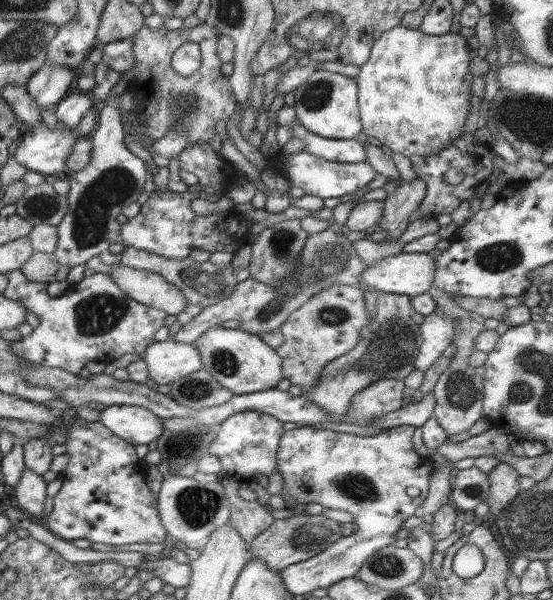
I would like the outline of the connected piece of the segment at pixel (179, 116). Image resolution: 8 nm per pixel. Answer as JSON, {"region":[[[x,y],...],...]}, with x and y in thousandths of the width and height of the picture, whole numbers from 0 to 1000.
{"region":[[[358,40],[325,52],[335,68],[356,72],[363,107],[353,122],[324,130],[311,117],[309,95],[313,85],[331,72],[307,72],[307,50],[295,47],[271,50],[262,42],[246,55],[241,68],[242,105],[233,112],[235,150],[244,175],[224,192],[230,215],[242,202],[262,218],[264,237],[277,237],[304,215],[333,213],[336,218],[336,245],[351,245],[358,238],[378,238],[385,228],[392,202],[409,203],[427,185],[427,170],[416,150],[412,128],[398,120],[400,102],[391,88],[391,70],[400,57],[392,45]]]}

